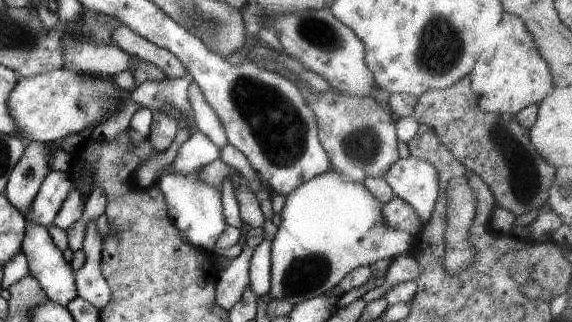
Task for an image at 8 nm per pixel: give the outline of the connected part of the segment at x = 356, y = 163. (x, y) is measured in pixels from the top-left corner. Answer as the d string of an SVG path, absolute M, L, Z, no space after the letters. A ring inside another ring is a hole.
M261 60L251 64L277 74L297 86L297 90L305 98L305 104L313 112L317 124L317 138L329 156L330 169L333 172L363 183L369 178L382 177L387 168L400 157L393 118L379 108L372 96L357 98L333 89L327 92L309 92L301 82L295 80L295 76L291 76L289 68L285 68L285 64L277 64L277 60Z

